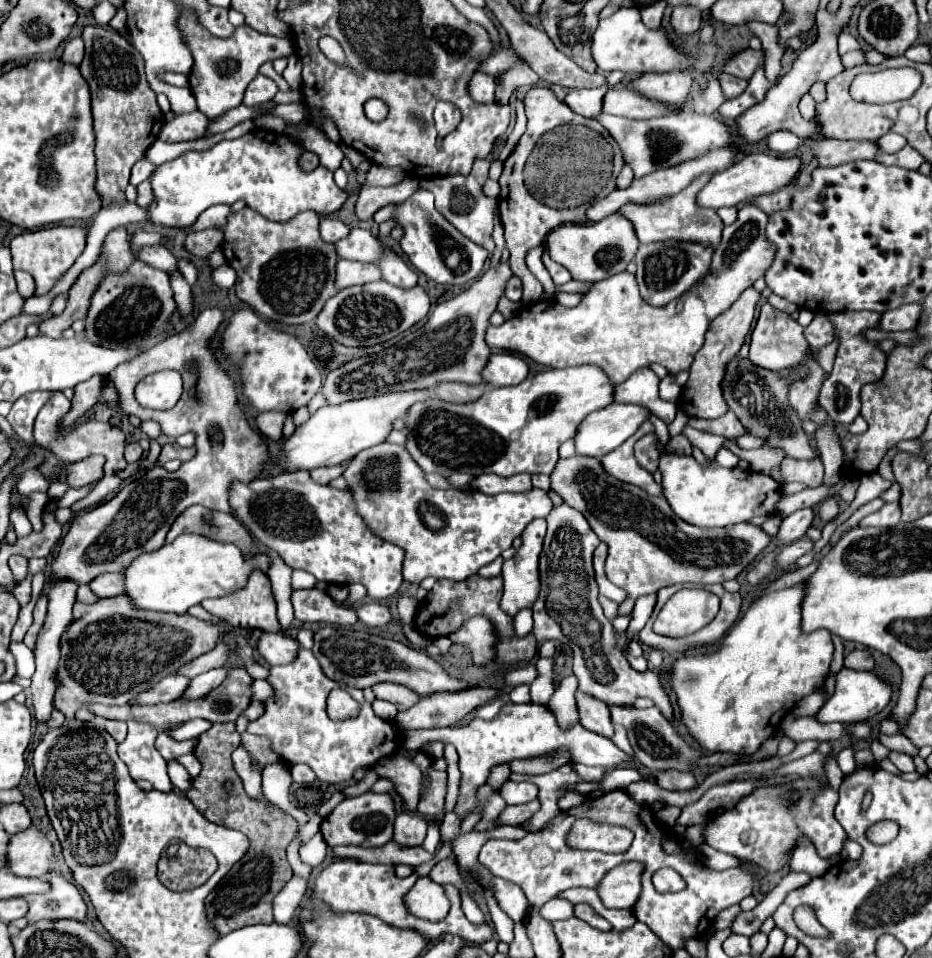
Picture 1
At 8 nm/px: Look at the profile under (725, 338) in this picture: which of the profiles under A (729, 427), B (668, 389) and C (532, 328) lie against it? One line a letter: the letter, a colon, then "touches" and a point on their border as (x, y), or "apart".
A: touches (708, 418)
B: touches (680, 394)
C: touches (713, 320)

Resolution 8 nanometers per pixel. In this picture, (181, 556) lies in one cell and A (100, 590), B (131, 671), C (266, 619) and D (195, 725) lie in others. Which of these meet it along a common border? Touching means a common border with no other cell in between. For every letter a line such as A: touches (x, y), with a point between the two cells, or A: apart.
A: touches (123, 582)
B: touches (151, 610)
C: touches (231, 592)
D: apart

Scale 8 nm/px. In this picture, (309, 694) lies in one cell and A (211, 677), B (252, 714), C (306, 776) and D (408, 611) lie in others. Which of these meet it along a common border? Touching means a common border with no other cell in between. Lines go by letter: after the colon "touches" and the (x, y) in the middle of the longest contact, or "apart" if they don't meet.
A: apart
B: touches (261, 714)
C: touches (308, 766)
D: apart

